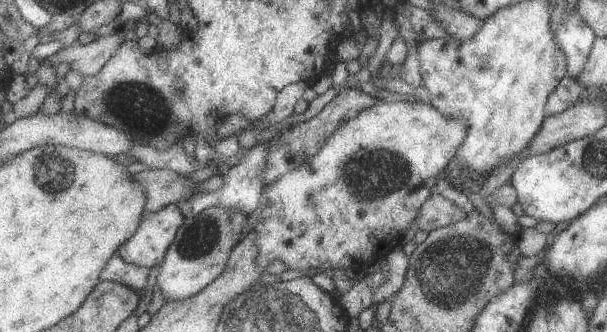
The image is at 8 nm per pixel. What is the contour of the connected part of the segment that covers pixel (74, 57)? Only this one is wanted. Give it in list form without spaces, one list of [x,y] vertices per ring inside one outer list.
[[[119,29],[105,36],[98,37],[87,45],[58,49],[54,54],[47,56],[46,60],[51,66],[59,63],[70,64],[71,69],[84,75],[93,75],[98,72],[104,63],[114,54],[115,50],[124,42]]]

